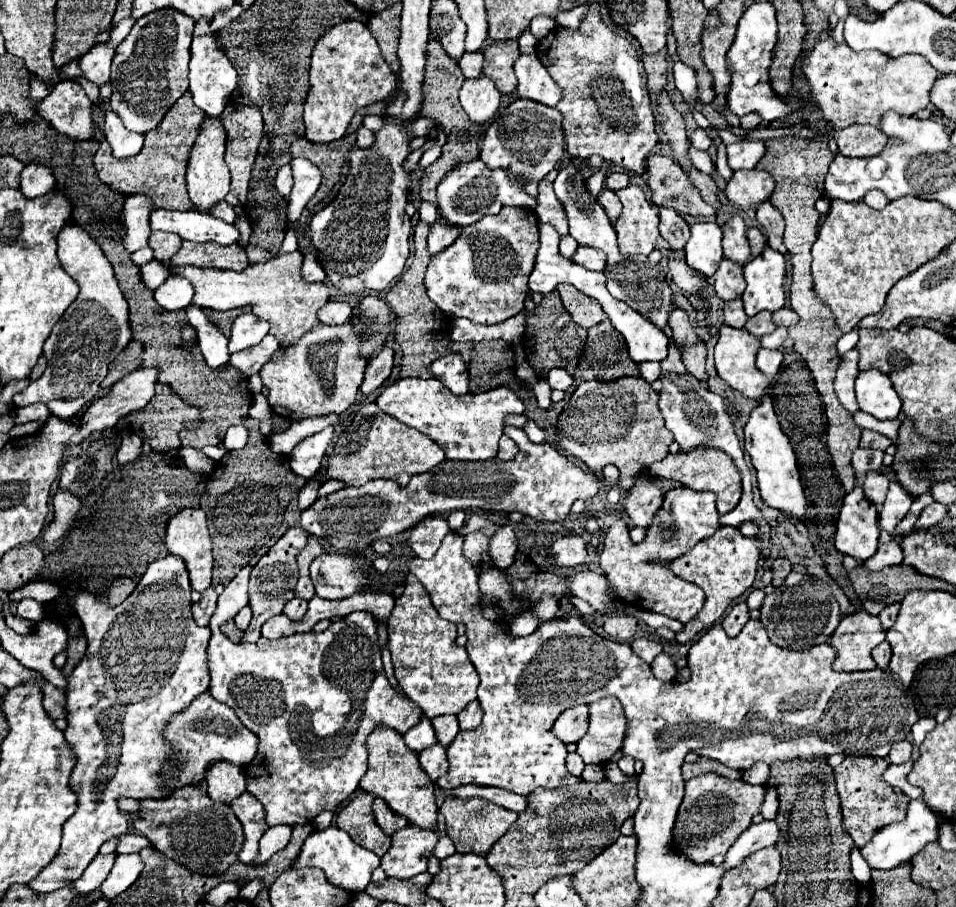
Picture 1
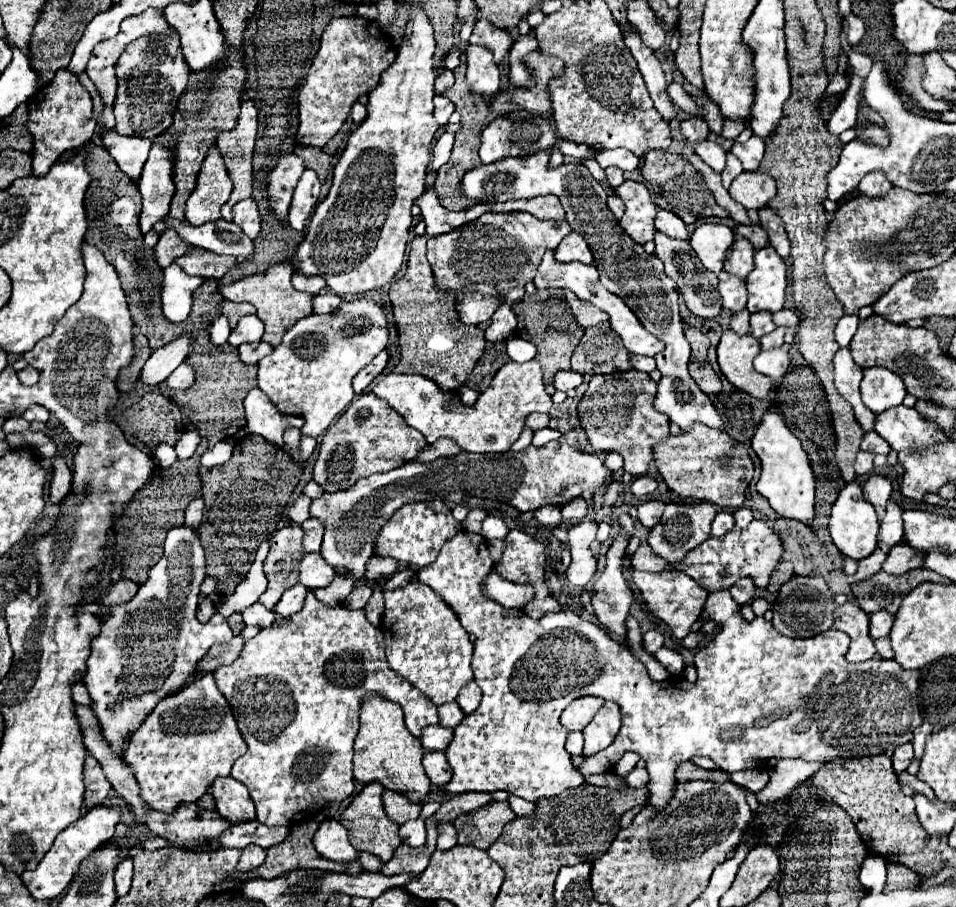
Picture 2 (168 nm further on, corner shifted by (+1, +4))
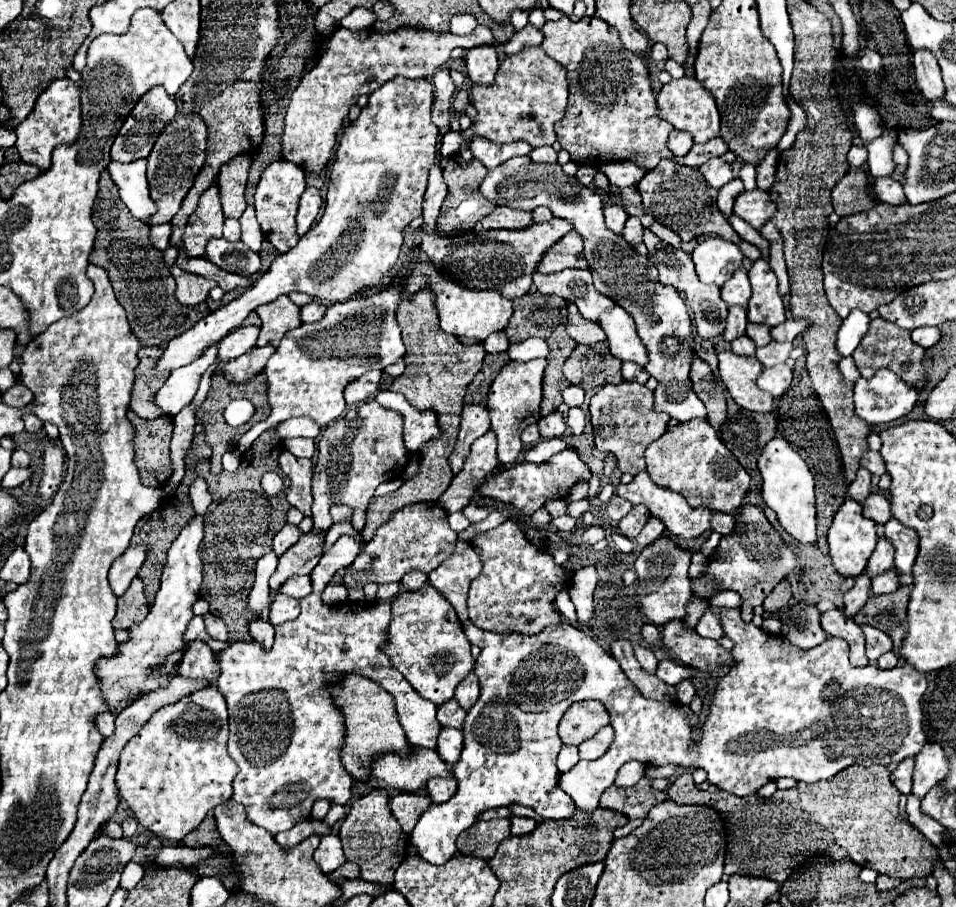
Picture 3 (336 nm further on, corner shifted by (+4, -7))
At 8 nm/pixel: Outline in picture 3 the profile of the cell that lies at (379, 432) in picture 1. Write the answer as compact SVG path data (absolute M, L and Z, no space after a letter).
M370 400L358 408L350 408L340 420L334 420L322 430L312 480L314 532L326 532L330 528L332 518L328 510L340 500L348 500L348 506L353 507L353 528L358 532L364 528L368 502L372 500L376 486L400 478L408 464L408 450L402 442L402 424L402 414L386 410L376 400Z

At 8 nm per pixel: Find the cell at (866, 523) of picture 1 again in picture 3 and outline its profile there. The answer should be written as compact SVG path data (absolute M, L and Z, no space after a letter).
M846 498L846 502L840 506L840 510L834 516L834 522L828 530L828 546L830 546L830 558L832 558L832 566L840 576L860 576L866 568L866 562L870 558L870 554L874 552L874 546L878 542L876 536L876 524L868 518L862 516L862 506L852 500Z

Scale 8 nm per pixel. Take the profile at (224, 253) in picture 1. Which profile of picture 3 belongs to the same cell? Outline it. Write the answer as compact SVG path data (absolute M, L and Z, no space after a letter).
M176 264L170 270L176 280L176 300L184 306L196 306L196 304L206 302L210 296L210 290L216 286L216 282L190 274L182 268L178 268Z

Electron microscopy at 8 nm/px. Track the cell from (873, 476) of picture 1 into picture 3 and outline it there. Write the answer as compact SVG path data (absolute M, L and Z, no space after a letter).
M870 494L864 502L862 502L862 514L870 520L874 520L876 524L886 524L888 518L892 518L890 514L890 502L880 496L880 494Z

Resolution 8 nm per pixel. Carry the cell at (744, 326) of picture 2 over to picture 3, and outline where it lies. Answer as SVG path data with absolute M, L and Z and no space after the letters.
M742 336L742 338L736 338L732 342L732 352L734 354L740 354L740 356L754 356L756 344L748 336Z

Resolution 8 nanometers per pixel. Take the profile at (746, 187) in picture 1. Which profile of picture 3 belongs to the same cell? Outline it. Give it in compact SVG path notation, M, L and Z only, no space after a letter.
M764 190L742 192L734 202L734 214L746 220L752 228L760 230L776 212L776 204L770 200L770 194Z

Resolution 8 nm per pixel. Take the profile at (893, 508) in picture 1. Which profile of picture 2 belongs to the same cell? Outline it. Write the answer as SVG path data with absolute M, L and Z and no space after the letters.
M889 499L887 509L885 509L885 517L881 521L881 529L879 529L879 541L887 547L893 547L897 543L903 541L903 509Z

